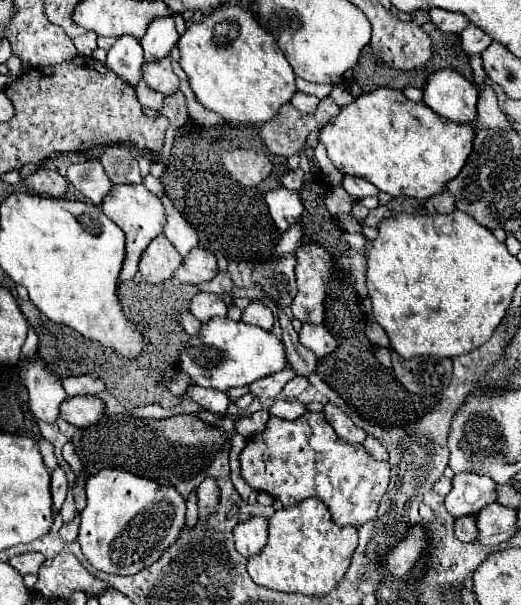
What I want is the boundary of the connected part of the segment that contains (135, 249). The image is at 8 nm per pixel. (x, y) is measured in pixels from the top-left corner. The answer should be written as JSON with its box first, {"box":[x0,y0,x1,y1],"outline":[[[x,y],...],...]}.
{"box":[100,183,164,281],"outline":[[[142,183],[140,185],[114,185],[110,189],[110,193],[104,197],[100,209],[104,211],[104,215],[108,219],[112,219],[126,235],[126,259],[124,259],[124,265],[122,265],[122,271],[120,271],[120,281],[128,281],[136,275],[138,271],[138,261],[140,261],[140,255],[144,253],[146,245],[162,233],[164,229],[164,207],[160,203],[160,199],[150,193]]]}

